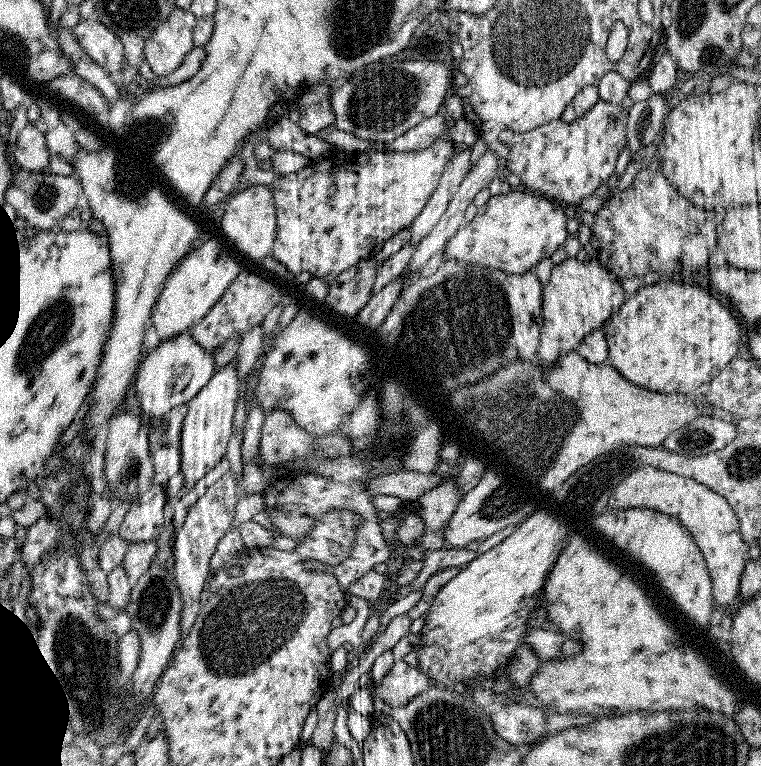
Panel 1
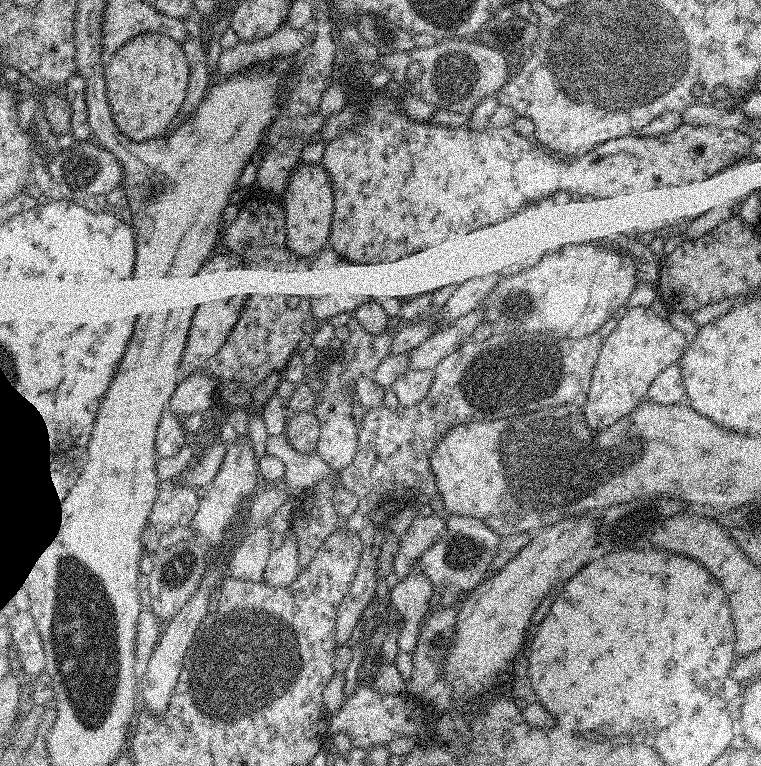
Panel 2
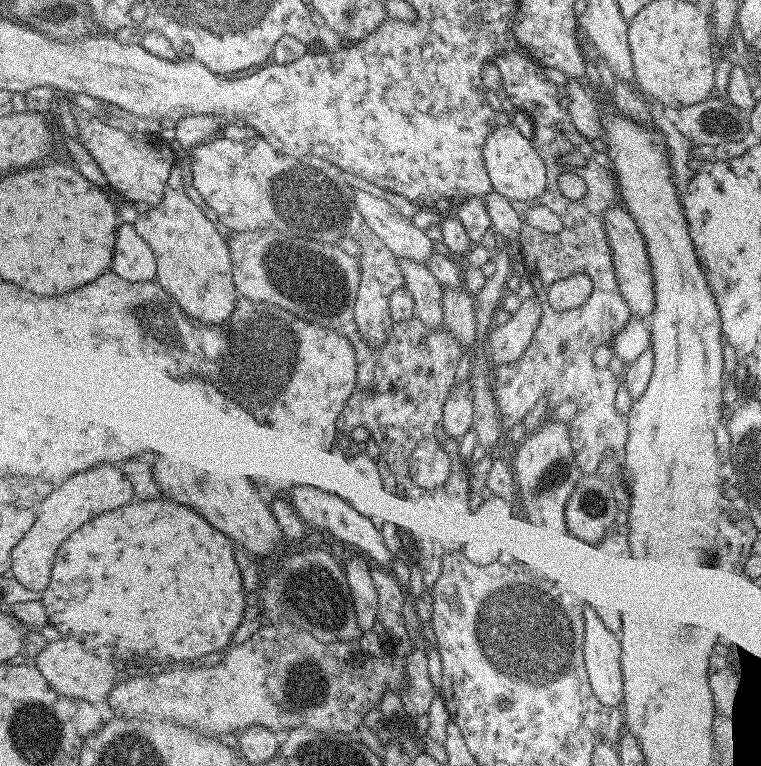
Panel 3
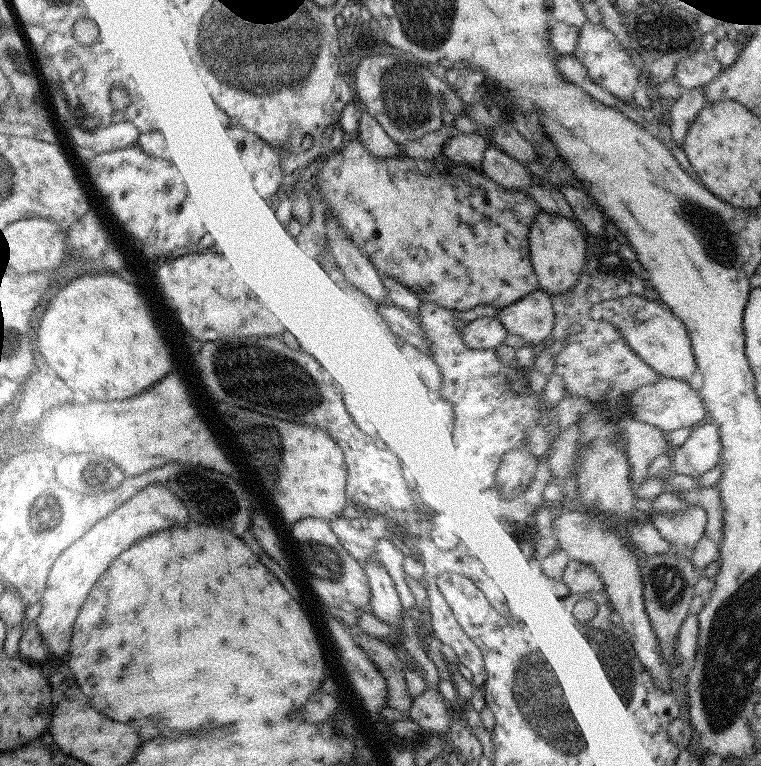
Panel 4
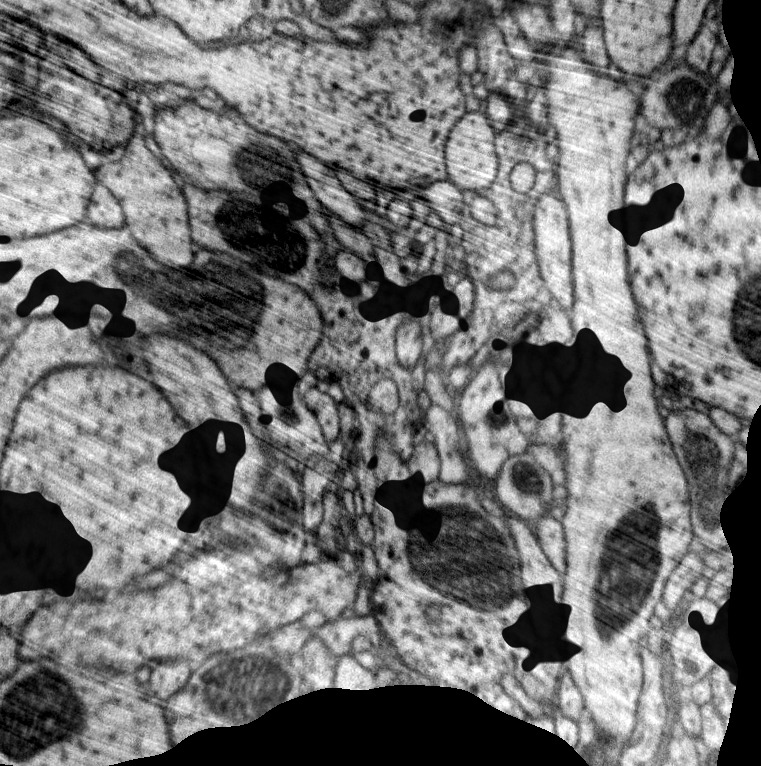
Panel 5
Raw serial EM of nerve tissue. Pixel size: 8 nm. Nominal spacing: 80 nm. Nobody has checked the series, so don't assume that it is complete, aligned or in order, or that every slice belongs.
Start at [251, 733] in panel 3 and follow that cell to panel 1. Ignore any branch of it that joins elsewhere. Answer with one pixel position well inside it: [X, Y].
[515, 724]

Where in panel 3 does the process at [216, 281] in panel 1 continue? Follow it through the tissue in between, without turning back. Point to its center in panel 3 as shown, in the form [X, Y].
[632, 267]

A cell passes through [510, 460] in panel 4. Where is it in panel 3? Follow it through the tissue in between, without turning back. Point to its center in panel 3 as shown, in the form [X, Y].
[511, 343]

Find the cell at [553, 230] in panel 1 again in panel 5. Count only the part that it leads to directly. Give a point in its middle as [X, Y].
[210, 151]

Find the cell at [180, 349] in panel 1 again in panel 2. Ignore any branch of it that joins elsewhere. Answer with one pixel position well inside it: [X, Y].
[192, 395]

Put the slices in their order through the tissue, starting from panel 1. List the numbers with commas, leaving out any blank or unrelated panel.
1, 4, 2, 5, 3

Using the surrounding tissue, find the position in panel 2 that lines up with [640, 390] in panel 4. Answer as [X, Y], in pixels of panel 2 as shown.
[227, 367]

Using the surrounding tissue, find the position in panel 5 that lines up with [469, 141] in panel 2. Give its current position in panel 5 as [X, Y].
[309, 59]

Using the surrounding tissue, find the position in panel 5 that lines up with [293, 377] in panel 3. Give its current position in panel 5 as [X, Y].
[257, 326]

